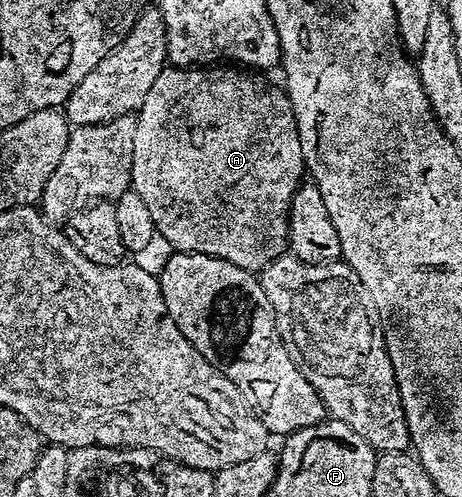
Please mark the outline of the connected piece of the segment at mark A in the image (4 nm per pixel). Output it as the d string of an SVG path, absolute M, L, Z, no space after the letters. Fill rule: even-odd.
M166 66L165 70L159 73L159 77L155 77L141 110L136 112L135 157L131 184L132 190L137 191L139 197L143 197L143 205L147 205L151 212L154 232L160 238L162 235L173 246L174 252L190 251L219 257L231 261L231 265L239 265L244 271L254 273L261 272L268 263L273 263L280 255L286 254L289 246L289 207L306 174L305 158L291 101L280 86L265 87L260 78L264 79L260 74L250 73L245 69L186 69Z

